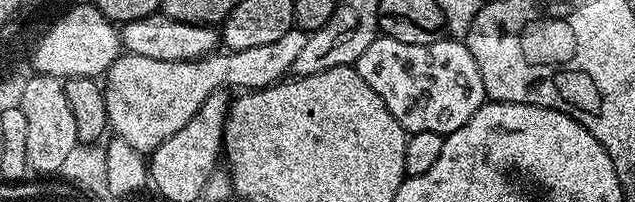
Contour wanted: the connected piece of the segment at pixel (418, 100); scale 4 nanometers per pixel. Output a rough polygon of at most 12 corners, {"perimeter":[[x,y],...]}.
{"perimeter":[[389,35],[363,58],[409,135],[447,136],[487,96],[468,42]]}

